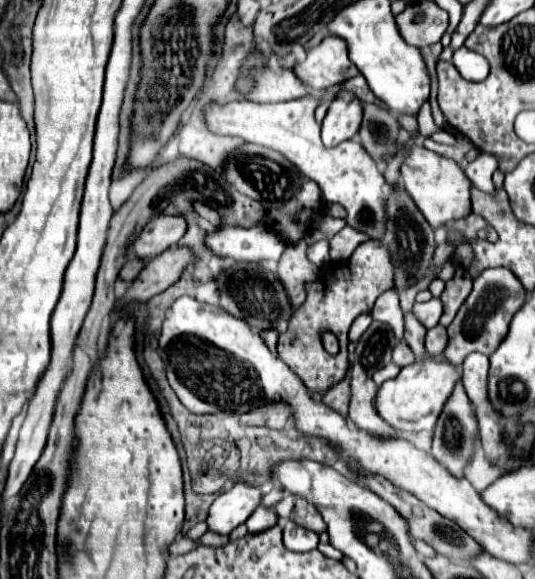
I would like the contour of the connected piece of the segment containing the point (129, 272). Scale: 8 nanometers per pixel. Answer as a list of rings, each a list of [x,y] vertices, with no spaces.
[[[138,260],[138,262],[126,262],[126,264],[122,266],[118,278],[124,280],[124,282],[132,282],[132,280],[138,276],[138,272],[142,270],[142,266],[144,266],[144,262],[140,262],[140,260]]]

